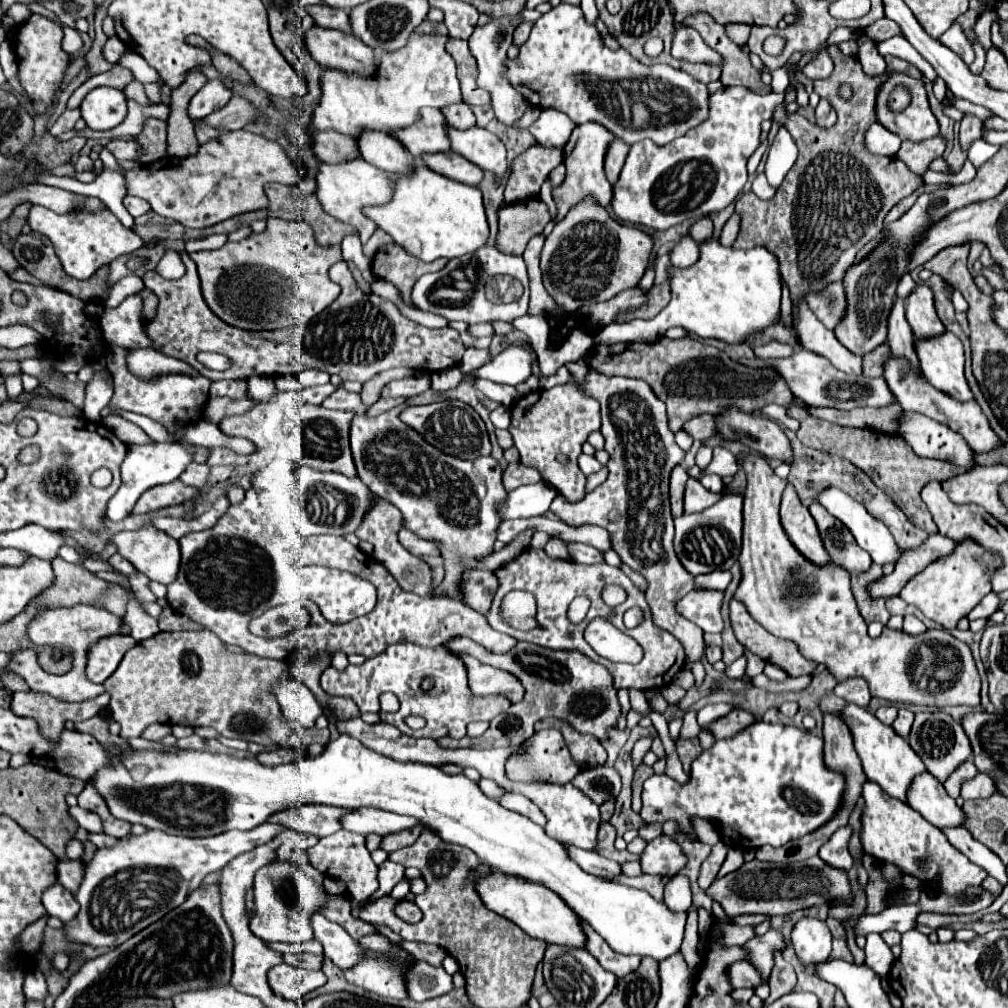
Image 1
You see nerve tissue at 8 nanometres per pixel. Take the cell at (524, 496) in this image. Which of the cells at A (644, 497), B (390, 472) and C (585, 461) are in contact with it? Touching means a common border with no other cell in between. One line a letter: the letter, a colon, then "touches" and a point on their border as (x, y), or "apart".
A: touches (553, 500)
B: touches (499, 506)
C: apart

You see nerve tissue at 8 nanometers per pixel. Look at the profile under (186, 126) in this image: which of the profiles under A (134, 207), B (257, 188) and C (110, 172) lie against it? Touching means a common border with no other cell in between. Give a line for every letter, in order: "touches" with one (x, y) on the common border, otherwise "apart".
A: apart
B: touches (184, 156)
C: apart

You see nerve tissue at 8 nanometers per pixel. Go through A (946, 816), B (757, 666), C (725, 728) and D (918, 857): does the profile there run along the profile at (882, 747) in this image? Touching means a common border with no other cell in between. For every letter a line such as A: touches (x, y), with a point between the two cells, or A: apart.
A: touches (911, 782)
B: apart
C: apart
D: touches (885, 792)

